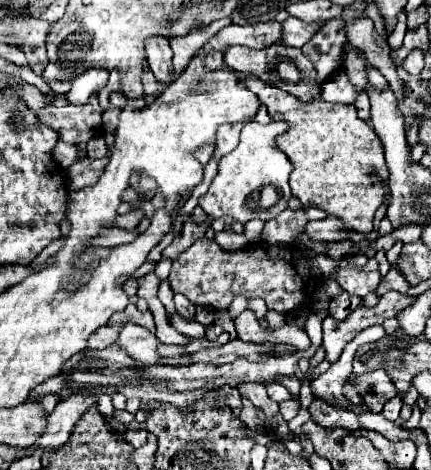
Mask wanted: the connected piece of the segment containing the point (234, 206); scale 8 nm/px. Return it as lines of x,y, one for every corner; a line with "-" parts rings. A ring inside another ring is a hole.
255,121
245,123
243,131
241,131
241,143
237,145
237,149
233,149
229,155
221,157
219,161
219,171
209,187
209,191
199,199
199,205
203,207
203,211
211,217
233,217
239,223
247,223
251,219
263,219
269,221
273,217
277,217
281,211
285,211
287,207
287,199
291,197
291,189
289,189
289,173
293,171
291,161
287,159
287,155
283,155
283,151
279,151
275,147
275,139
287,131
287,123
269,123
269,125
259,125
-
271,185
277,189
279,193
279,201
271,207
271,209
249,209
247,207
247,199
261,191
261,187

